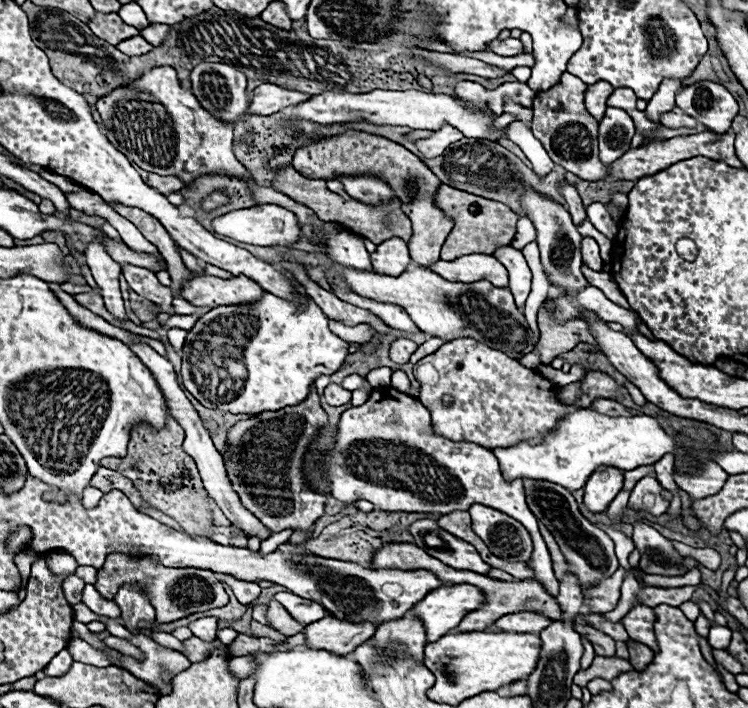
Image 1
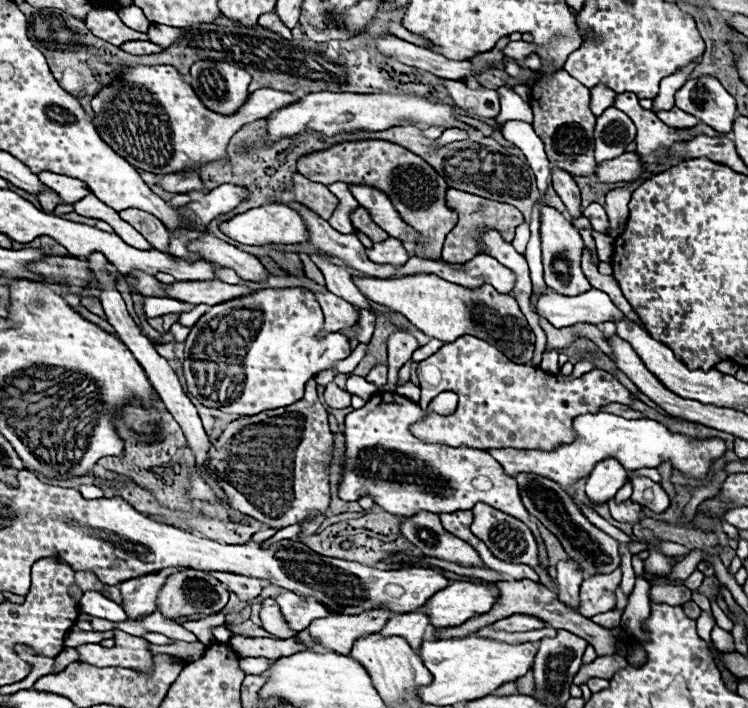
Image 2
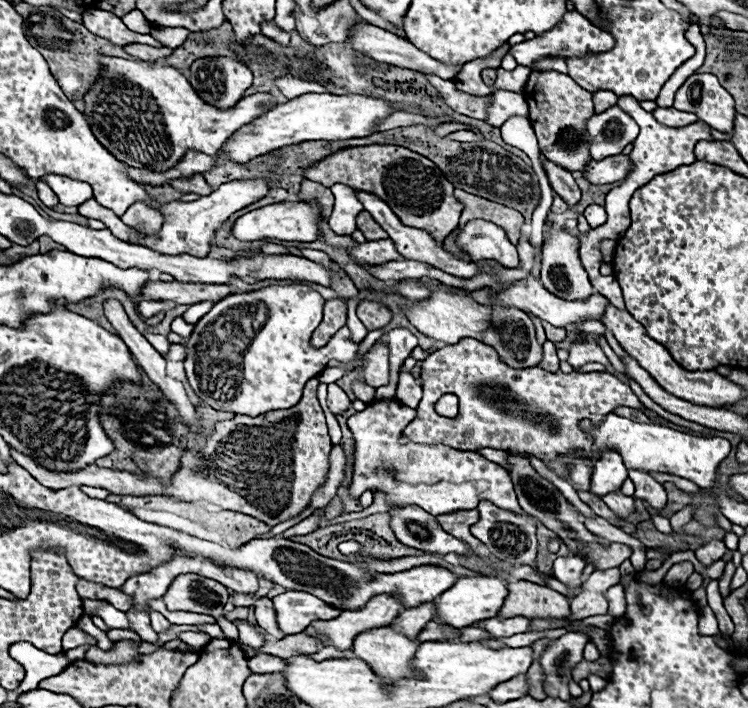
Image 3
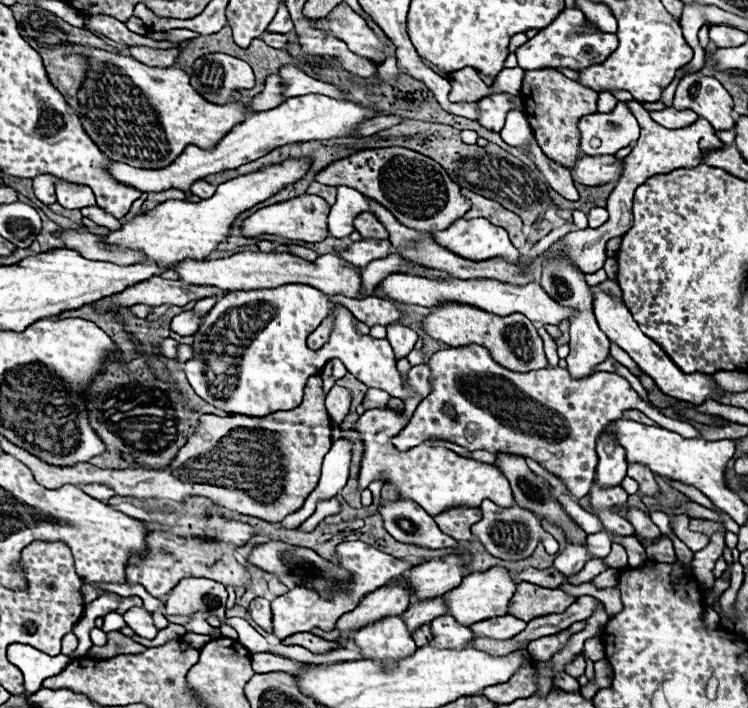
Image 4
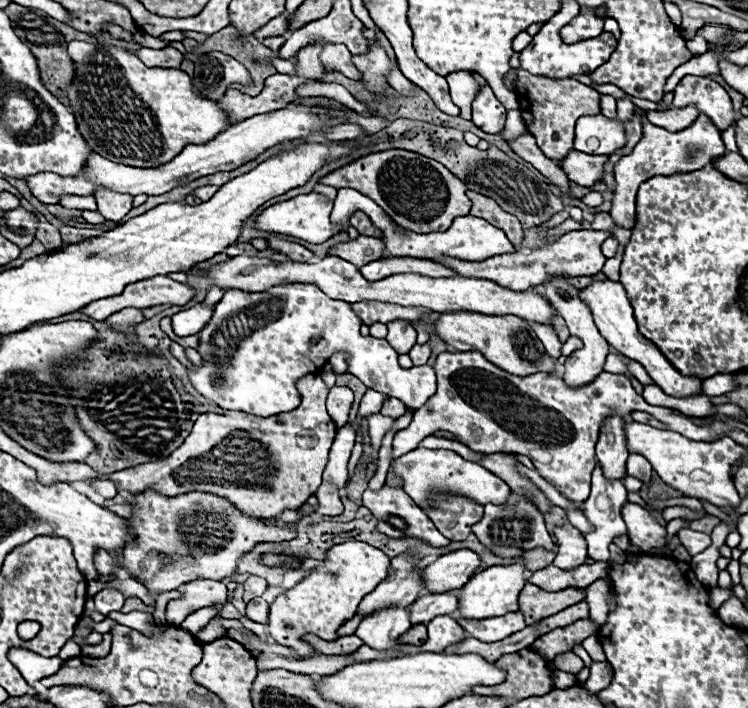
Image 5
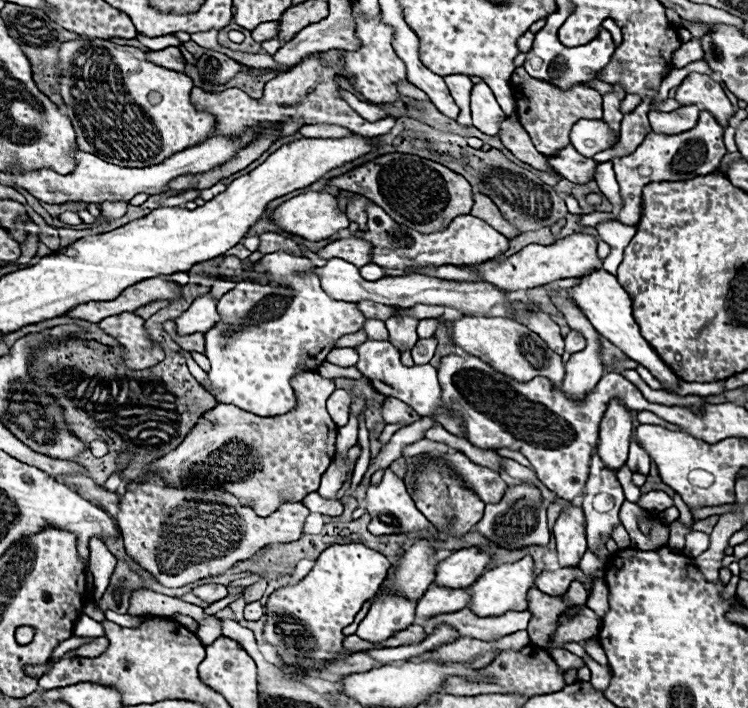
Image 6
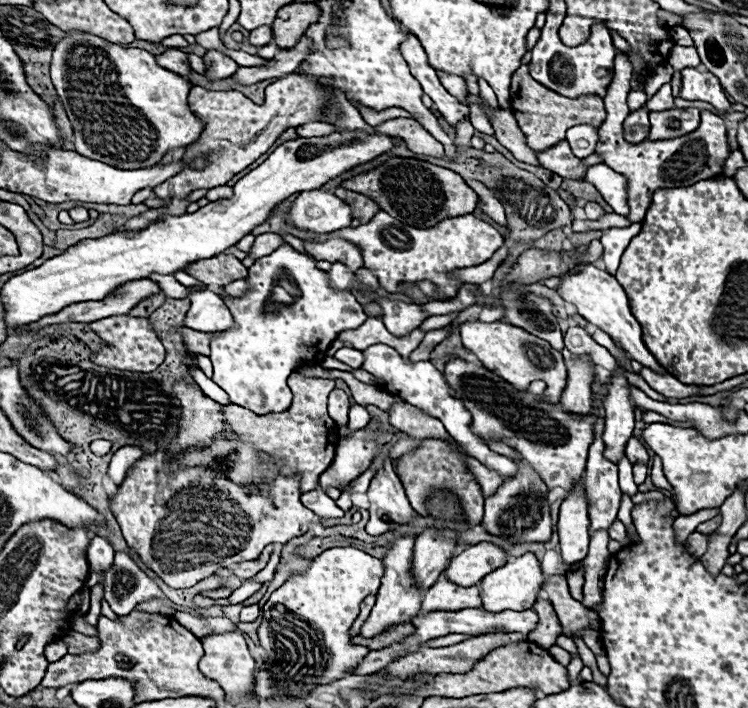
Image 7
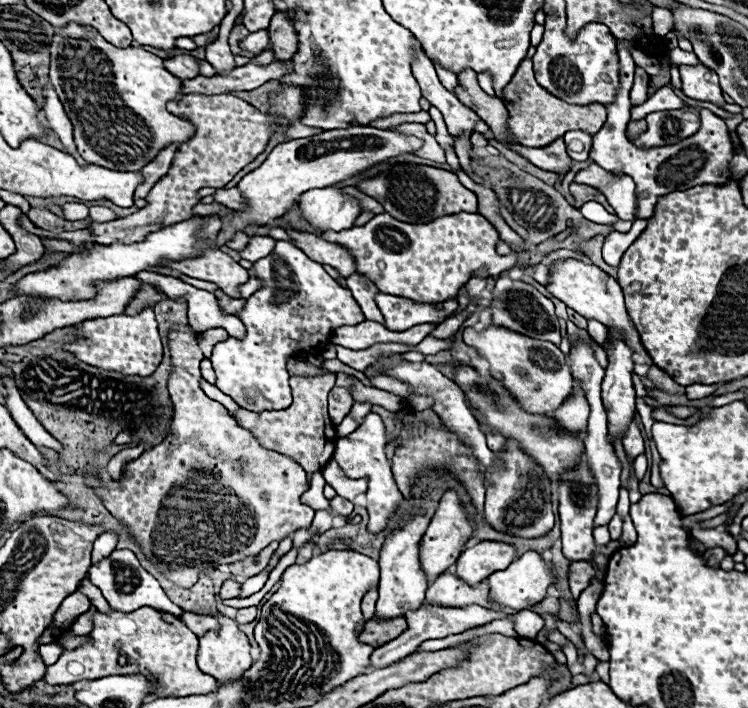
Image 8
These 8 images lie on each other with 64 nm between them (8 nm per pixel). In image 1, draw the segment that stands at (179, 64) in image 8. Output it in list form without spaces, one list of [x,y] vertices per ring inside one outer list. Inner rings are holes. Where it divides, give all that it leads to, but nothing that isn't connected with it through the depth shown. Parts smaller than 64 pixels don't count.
[[[132,36],[116,44],[116,48],[128,56],[140,56],[140,52],[150,52],[154,46],[148,44],[142,36]]]

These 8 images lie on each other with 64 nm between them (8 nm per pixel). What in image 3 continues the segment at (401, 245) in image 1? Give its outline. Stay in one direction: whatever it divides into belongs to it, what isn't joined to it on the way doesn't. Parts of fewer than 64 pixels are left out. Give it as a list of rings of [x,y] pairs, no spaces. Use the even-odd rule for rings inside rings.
[[[390,238],[358,244],[358,250],[350,252],[350,254],[356,262],[366,262],[366,264],[384,264],[384,262],[392,262],[392,260],[404,260],[404,256],[396,250],[396,246]]]

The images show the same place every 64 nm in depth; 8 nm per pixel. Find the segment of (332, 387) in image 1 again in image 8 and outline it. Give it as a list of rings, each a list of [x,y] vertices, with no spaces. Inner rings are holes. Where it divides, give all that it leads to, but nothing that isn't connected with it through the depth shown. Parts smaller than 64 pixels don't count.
[[[334,386],[332,392],[330,392],[330,396],[328,396],[328,402],[330,402],[328,410],[330,410],[332,422],[340,424],[346,418],[346,414],[350,412],[350,392],[346,388]]]

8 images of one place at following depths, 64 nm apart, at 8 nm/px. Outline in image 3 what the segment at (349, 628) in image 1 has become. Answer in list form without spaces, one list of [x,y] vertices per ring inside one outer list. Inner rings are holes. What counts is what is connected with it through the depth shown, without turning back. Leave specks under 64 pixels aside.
[[[374,596],[368,602],[368,608],[360,608],[356,612],[342,612],[332,620],[316,620],[312,622],[314,630],[328,638],[328,644],[338,650],[350,650],[354,638],[360,632],[388,626],[404,606],[392,596]]]

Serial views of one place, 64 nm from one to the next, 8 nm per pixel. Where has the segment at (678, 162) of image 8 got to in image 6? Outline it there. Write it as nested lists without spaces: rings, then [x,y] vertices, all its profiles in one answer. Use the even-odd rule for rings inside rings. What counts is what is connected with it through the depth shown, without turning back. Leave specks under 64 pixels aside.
[[[620,86],[614,88],[614,92],[610,94],[604,94],[604,122],[608,122],[612,128],[620,126],[620,124],[614,124],[618,120],[622,120],[622,112],[620,112],[620,100],[624,98],[624,90]],[[700,112],[700,118],[696,126],[682,134],[656,134],[648,132],[644,142],[630,154],[622,158],[612,158],[616,180],[620,184],[620,196],[622,196],[622,208],[616,212],[616,218],[622,224],[634,226],[638,224],[640,216],[640,190],[648,180],[684,180],[684,176],[700,176],[704,172],[714,172],[720,166],[722,156],[726,154],[726,146],[722,142],[724,128],[708,116],[708,112]]]

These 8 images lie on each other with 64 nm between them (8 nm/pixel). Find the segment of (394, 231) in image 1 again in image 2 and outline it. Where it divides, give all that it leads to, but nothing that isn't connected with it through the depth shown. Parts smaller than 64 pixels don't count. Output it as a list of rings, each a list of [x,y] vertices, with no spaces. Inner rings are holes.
[[[298,172],[292,176],[290,194],[296,202],[308,206],[324,220],[330,220],[330,216],[338,206],[338,198],[328,190],[328,186],[324,186],[320,182],[312,182]],[[358,206],[358,208],[350,214],[350,222],[352,222],[352,226],[354,226],[356,232],[366,234],[372,242],[380,242],[380,240],[386,240],[386,238],[388,238],[388,234],[372,220],[372,216],[368,214],[368,210],[362,208],[362,206]]]

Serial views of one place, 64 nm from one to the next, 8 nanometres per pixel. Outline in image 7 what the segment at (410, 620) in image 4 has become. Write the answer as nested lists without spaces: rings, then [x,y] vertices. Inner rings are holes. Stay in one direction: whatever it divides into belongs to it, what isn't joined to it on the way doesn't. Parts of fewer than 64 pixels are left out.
[[[440,576],[426,590],[420,612],[436,612],[436,610],[456,612],[462,608],[478,608],[478,606],[480,606],[480,590],[476,590],[476,586],[462,588]]]

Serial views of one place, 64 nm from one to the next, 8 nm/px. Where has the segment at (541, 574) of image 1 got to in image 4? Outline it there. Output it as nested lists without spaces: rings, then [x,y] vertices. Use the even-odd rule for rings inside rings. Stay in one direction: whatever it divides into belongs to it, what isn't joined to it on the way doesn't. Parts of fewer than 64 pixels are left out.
[[[372,408],[366,410],[356,422],[354,430],[364,438],[364,452],[358,472],[358,490],[366,490],[372,482],[382,480],[384,484],[392,484],[398,496],[420,504],[430,516],[436,516],[448,508],[468,506],[478,508],[482,500],[492,500],[494,504],[508,508],[514,506],[514,496],[506,476],[492,464],[478,462],[472,458],[464,458],[444,446],[414,446],[404,452],[396,450],[392,438],[410,422],[404,412],[396,412],[390,408]]]

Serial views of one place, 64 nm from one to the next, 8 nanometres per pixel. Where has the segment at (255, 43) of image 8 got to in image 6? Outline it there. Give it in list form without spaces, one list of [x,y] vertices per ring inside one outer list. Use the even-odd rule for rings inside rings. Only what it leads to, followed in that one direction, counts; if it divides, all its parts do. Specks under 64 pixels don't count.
[[[268,22],[252,30],[252,38],[256,38],[256,42],[264,42],[276,36],[278,36],[278,22]]]

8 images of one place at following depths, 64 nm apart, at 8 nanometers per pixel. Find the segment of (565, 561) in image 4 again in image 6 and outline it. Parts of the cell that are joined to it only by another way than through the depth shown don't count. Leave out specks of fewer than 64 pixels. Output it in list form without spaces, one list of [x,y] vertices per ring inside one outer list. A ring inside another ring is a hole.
[[[580,506],[564,508],[562,516],[552,528],[558,544],[558,564],[578,566],[580,558],[586,552],[586,534],[584,534],[584,512]]]

